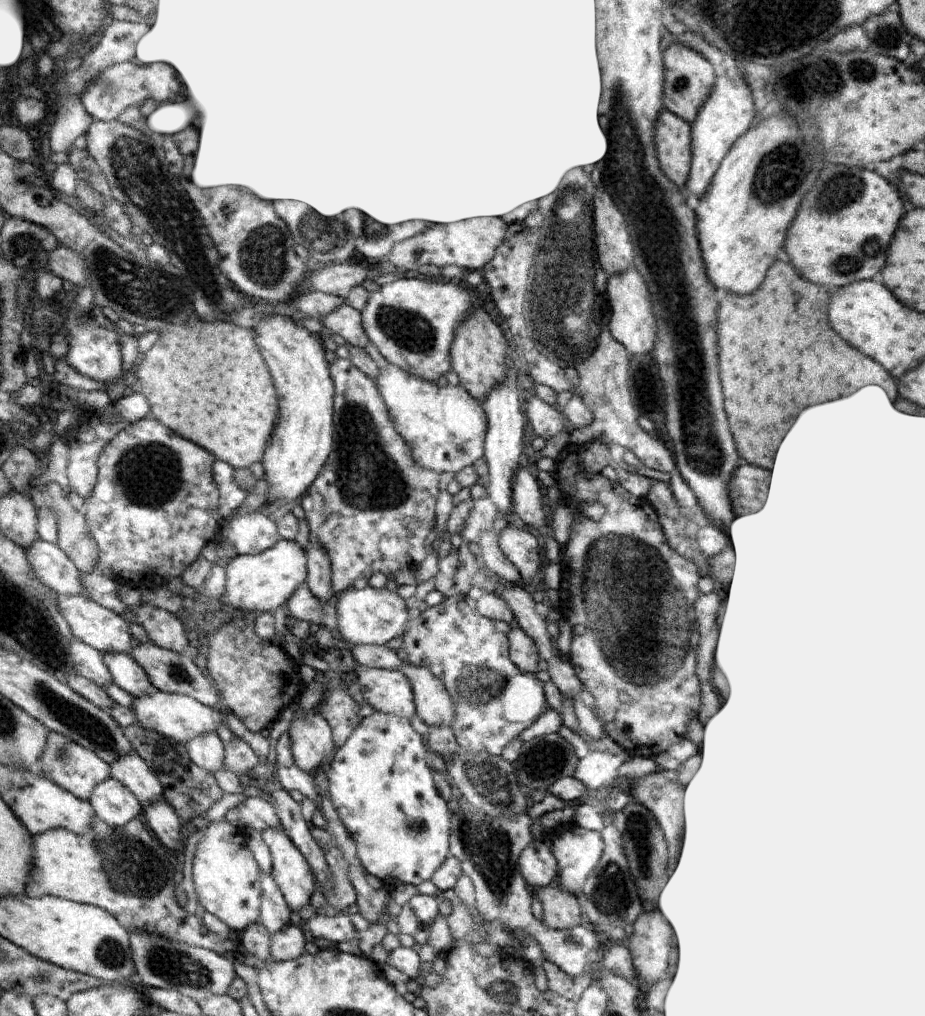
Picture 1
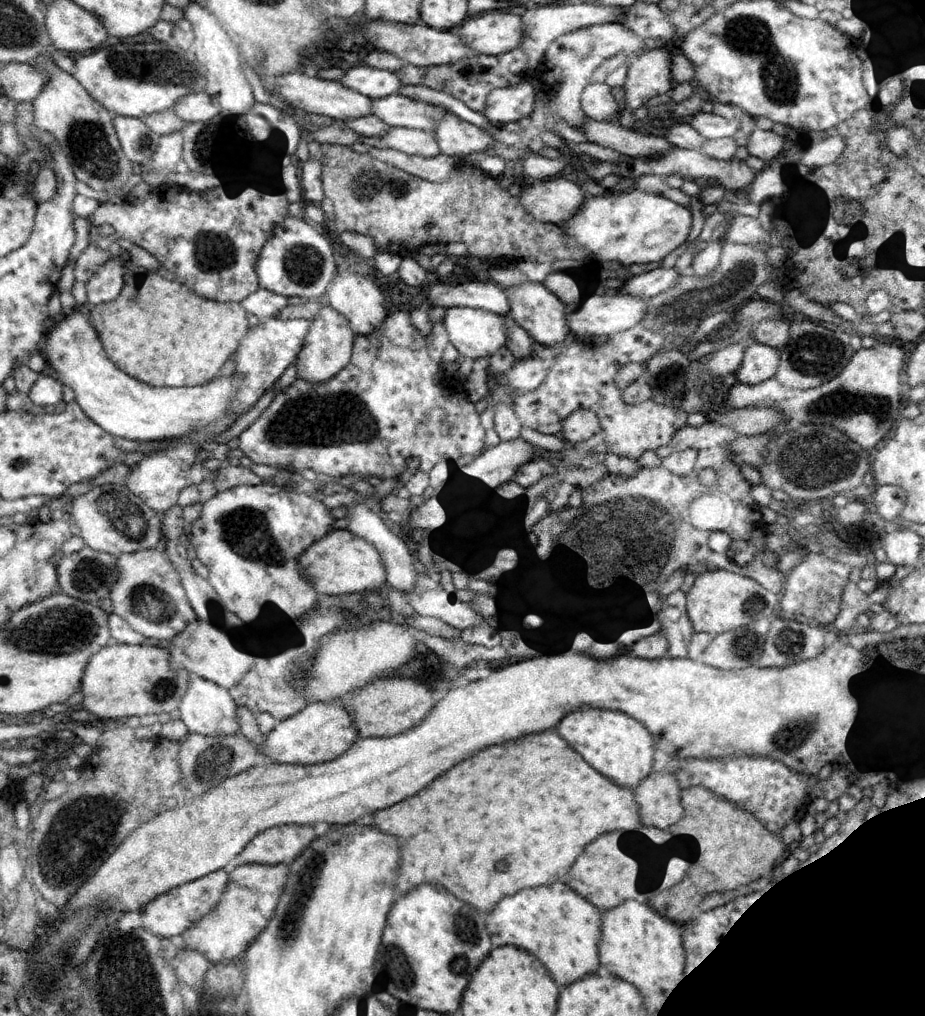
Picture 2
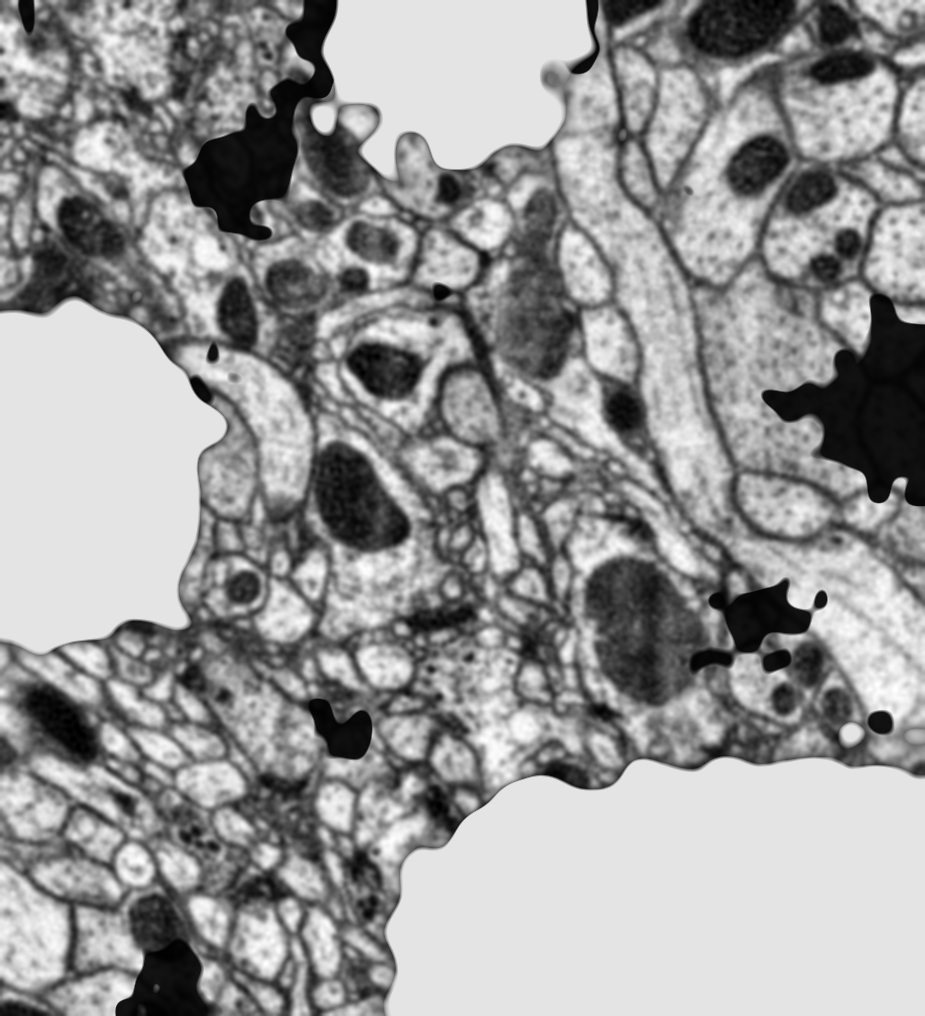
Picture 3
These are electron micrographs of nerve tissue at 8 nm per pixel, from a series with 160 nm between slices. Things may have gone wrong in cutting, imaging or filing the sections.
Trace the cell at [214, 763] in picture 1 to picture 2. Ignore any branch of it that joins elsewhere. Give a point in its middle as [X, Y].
[516, 103]

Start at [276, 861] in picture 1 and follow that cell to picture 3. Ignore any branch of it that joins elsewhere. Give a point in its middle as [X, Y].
[321, 939]

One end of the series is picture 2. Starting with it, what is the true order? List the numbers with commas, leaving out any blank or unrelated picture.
2, 3, 1

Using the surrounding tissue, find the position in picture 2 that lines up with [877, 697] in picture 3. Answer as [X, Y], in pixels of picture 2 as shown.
[814, 676]

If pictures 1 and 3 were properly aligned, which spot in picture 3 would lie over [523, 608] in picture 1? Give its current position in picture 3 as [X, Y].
[526, 634]

